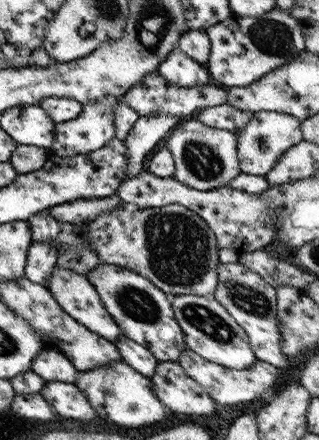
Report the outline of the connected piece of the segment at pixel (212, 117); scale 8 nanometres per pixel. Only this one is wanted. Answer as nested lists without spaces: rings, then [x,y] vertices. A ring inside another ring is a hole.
[[[228,104],[205,107],[198,111],[195,120],[216,129],[236,132],[248,123],[251,111],[239,110]]]

